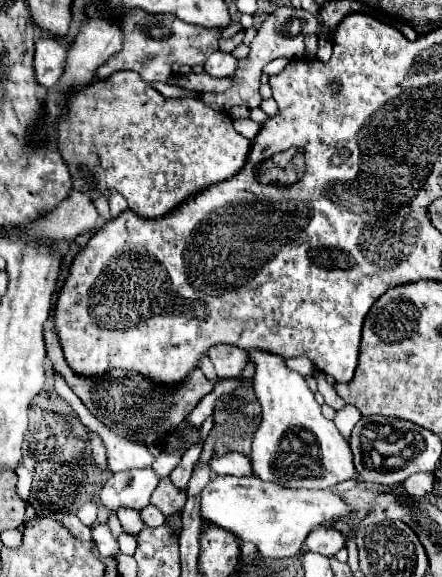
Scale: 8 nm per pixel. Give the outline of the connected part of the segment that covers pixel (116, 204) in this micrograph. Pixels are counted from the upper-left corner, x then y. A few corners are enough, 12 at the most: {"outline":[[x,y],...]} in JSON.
{"outline":[[117,190],[109,194],[111,216],[121,214],[127,208],[125,200]]}

